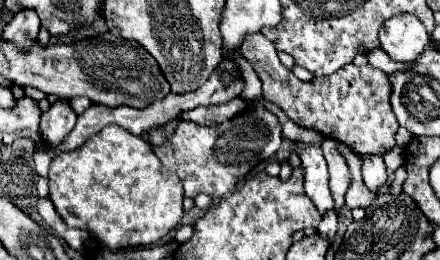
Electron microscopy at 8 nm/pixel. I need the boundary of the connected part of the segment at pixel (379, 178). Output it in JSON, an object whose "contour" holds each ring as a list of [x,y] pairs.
{"contour":[[[363,156],[361,174],[365,180],[365,186],[373,192],[379,192],[387,182],[387,172],[383,164],[383,156]]]}

